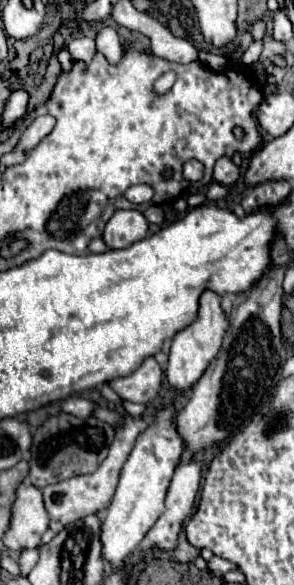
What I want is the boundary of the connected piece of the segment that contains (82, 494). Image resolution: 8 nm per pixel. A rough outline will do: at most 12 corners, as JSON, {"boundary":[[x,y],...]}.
{"boundary":[[123,416],[109,456],[93,474],[45,486],[53,532],[105,510],[139,434]]}

